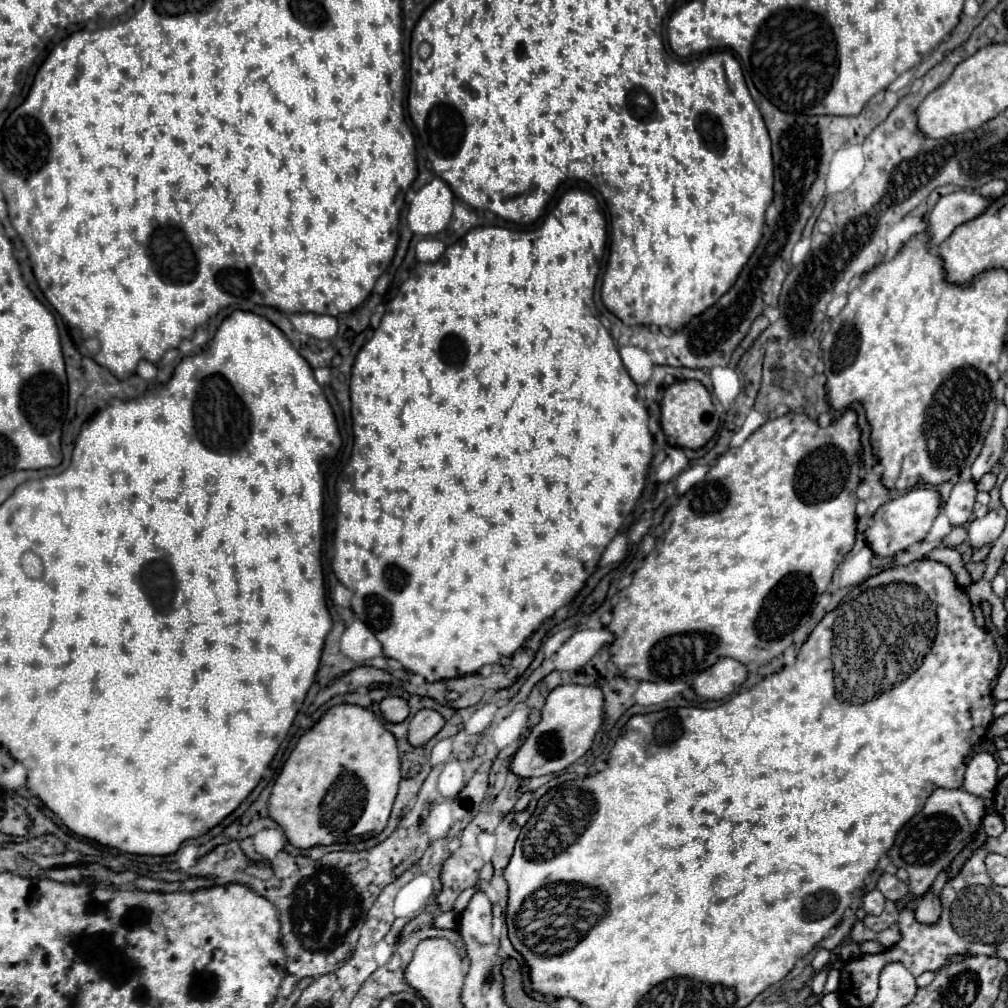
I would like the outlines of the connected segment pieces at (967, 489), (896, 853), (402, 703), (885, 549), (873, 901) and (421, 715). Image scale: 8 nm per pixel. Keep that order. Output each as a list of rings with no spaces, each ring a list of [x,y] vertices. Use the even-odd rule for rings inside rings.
[[[972,480],[958,482],[952,488],[952,494],[942,510],[952,526],[966,526],[974,502],[976,502],[976,484],[972,484]]]
[[[932,790],[922,812],[900,828],[894,846],[888,850],[888,858],[910,874],[910,892],[914,896],[922,896],[932,886],[936,874],[950,866],[952,858],[972,840],[986,812],[992,812],[992,800],[982,800],[964,790]]]
[[[386,696],[380,702],[380,710],[388,722],[404,722],[410,714],[408,702],[404,698],[398,698],[398,696]]]
[[[914,488],[908,490],[906,494],[898,496],[896,500],[880,506],[872,518],[872,526],[866,528],[866,544],[874,552],[874,556],[888,558],[894,556],[896,552],[906,550],[908,546],[922,542],[924,536],[930,532],[934,518],[940,512],[940,494],[936,490],[926,490],[926,488]]]
[[[874,888],[864,896],[862,908],[866,910],[866,914],[880,914],[884,910],[884,902],[886,902],[886,898],[882,896],[882,892]]]
[[[420,710],[416,716],[412,716],[410,720],[410,732],[408,732],[408,742],[412,746],[422,746],[426,744],[434,734],[438,734],[444,726],[444,718],[442,714],[438,714],[436,710]]]

